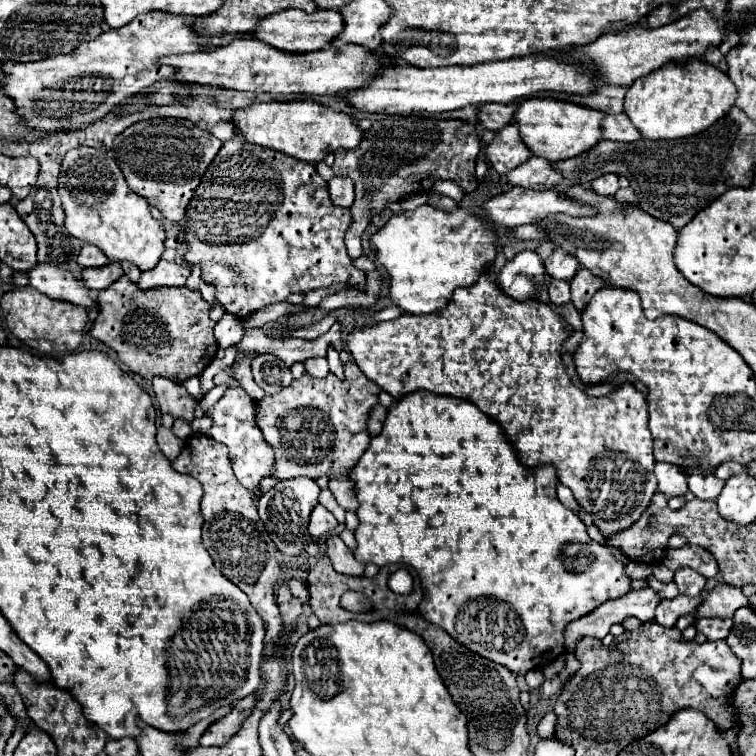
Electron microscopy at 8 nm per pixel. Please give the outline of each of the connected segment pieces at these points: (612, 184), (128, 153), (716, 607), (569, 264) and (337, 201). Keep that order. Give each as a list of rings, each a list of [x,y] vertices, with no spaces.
[[[602,175],[598,181],[592,181],[592,191],[602,197],[612,197],[620,189],[616,175]]]
[[[166,117],[130,125],[114,139],[112,153],[116,163],[124,171],[128,187],[136,195],[146,197],[148,203],[164,215],[164,219],[180,223],[198,187],[198,181],[206,173],[206,167],[212,163],[220,147],[220,139],[196,127],[192,121]]]
[[[716,585],[708,599],[698,605],[694,611],[694,617],[732,617],[736,609],[744,607],[748,603],[748,597],[744,597],[740,587],[730,585]]]
[[[554,249],[552,255],[544,261],[544,265],[546,265],[546,273],[552,279],[570,281],[578,271],[578,261],[574,259],[574,255],[570,255],[570,253],[562,251],[562,249]]]
[[[332,177],[328,181],[328,187],[330,187],[330,197],[332,197],[334,205],[346,207],[346,209],[352,207],[352,203],[354,203],[354,183],[350,183],[348,179]]]

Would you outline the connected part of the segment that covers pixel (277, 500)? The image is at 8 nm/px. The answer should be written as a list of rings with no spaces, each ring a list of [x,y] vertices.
[[[294,477],[288,481],[280,481],[274,489],[270,489],[268,493],[264,493],[258,499],[260,519],[264,521],[264,527],[266,527],[270,539],[274,541],[274,545],[280,553],[294,557],[294,555],[300,555],[304,551],[306,543],[310,541],[308,519],[310,519],[310,511],[318,503],[318,493],[320,493],[320,487],[316,485],[314,479]]]

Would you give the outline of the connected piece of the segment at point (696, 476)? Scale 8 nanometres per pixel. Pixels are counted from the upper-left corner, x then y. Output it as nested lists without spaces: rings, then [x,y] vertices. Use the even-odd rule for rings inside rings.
[[[692,471],[688,473],[688,487],[694,497],[702,501],[716,501],[724,487],[724,481],[706,471]]]

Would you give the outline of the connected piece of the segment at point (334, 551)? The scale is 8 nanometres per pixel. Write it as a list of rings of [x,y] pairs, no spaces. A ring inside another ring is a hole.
[[[330,535],[326,539],[326,549],[328,549],[328,557],[338,573],[352,575],[352,577],[360,577],[364,573],[364,565],[354,559],[352,549],[348,549],[338,535]]]

